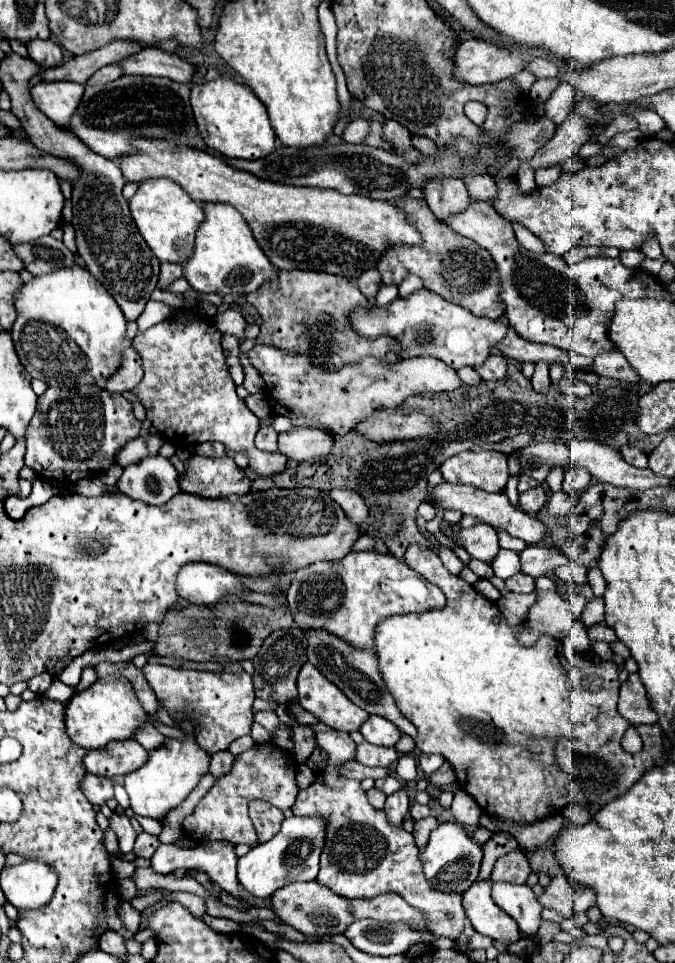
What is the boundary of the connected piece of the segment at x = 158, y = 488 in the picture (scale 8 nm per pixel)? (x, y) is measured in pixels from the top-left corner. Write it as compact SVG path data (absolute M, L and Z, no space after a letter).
M148 456L140 464L130 464L116 486L122 494L152 506L162 506L180 492L178 472L164 456Z

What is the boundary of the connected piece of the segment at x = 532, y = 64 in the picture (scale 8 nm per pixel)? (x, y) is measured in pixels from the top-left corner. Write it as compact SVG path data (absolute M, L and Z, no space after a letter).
M532 58L526 62L524 70L534 74L536 78L556 78L558 76L558 66L548 58Z

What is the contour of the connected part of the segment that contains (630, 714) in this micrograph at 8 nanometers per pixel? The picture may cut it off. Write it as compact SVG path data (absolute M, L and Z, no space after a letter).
M630 674L628 680L620 686L620 700L618 700L618 712L632 724L654 724L658 720L644 684L640 682L638 674Z

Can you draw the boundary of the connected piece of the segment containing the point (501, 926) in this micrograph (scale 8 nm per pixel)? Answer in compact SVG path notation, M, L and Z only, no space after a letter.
M490 880L472 884L464 892L464 900L462 900L466 916L470 918L474 930L478 934L484 934L504 946L518 942L522 932L518 930L516 920L510 918L500 906L494 904L490 892L492 892Z

